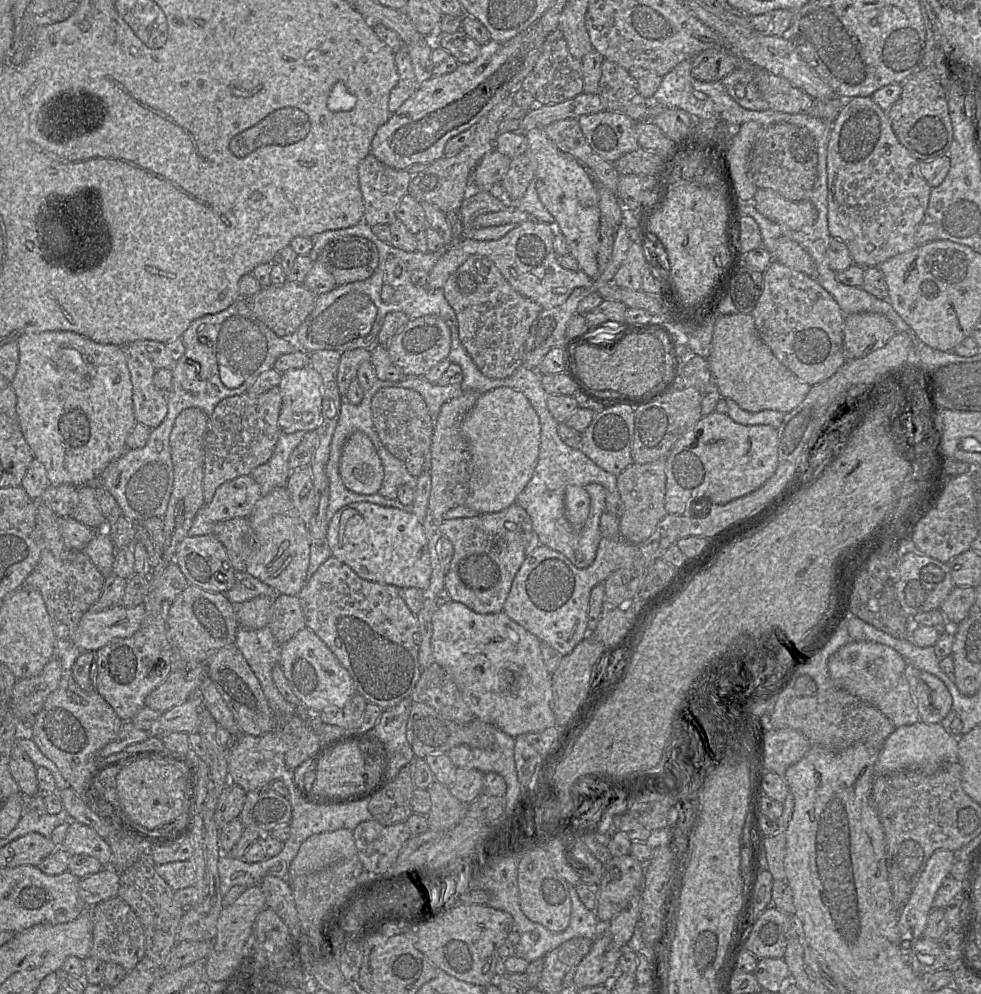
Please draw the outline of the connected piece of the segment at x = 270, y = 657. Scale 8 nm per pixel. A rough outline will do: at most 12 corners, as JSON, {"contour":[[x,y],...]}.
{"contour":[[239,627],[235,645],[277,719],[297,714],[272,671],[282,644],[268,627]]}

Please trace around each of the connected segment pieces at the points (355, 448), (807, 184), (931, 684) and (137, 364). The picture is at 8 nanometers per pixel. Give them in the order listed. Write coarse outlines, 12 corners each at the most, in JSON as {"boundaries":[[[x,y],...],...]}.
{"boundaries":[[[353,433],[339,473],[357,494],[376,494],[383,465],[371,440]],[[763,127],[748,161],[757,188],[809,199],[817,147],[804,128]],[[906,665],[920,720],[941,723],[952,696],[933,674]],[[125,346],[135,420],[151,430],[168,411],[153,383],[156,369]]]}

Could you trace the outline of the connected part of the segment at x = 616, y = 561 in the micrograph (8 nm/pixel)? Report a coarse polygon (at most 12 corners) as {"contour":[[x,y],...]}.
{"contour":[[601,537],[577,568],[540,544],[503,611],[565,656],[588,633],[592,588],[637,545]]}

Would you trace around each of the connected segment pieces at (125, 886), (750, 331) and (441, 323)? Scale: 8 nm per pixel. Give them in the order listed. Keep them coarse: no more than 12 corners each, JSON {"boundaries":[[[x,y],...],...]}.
{"boundaries":[[[150,857],[121,872],[117,897],[139,918],[162,969],[184,908]],[[751,314],[716,316],[708,367],[748,412],[797,407],[811,386]],[[435,315],[411,319],[387,351],[408,377],[446,359],[451,332]]]}

